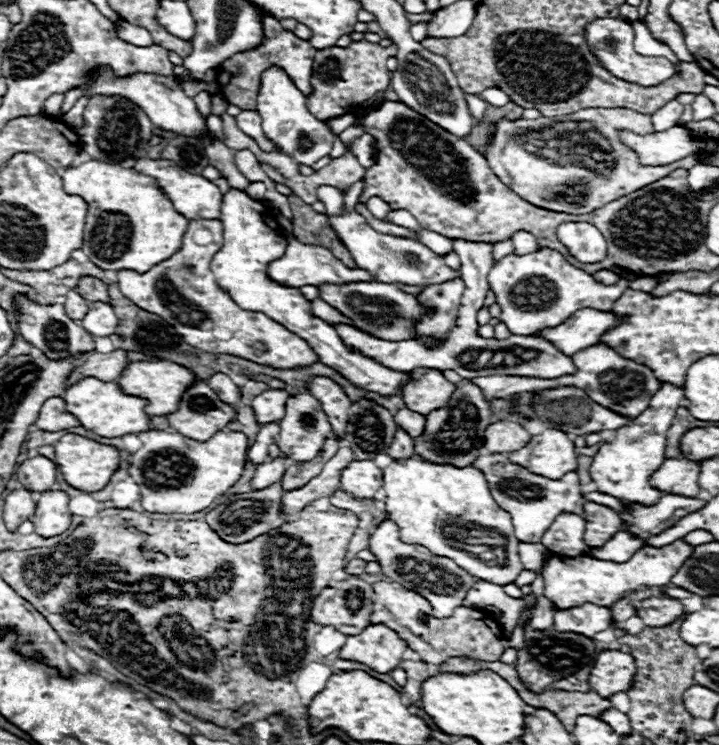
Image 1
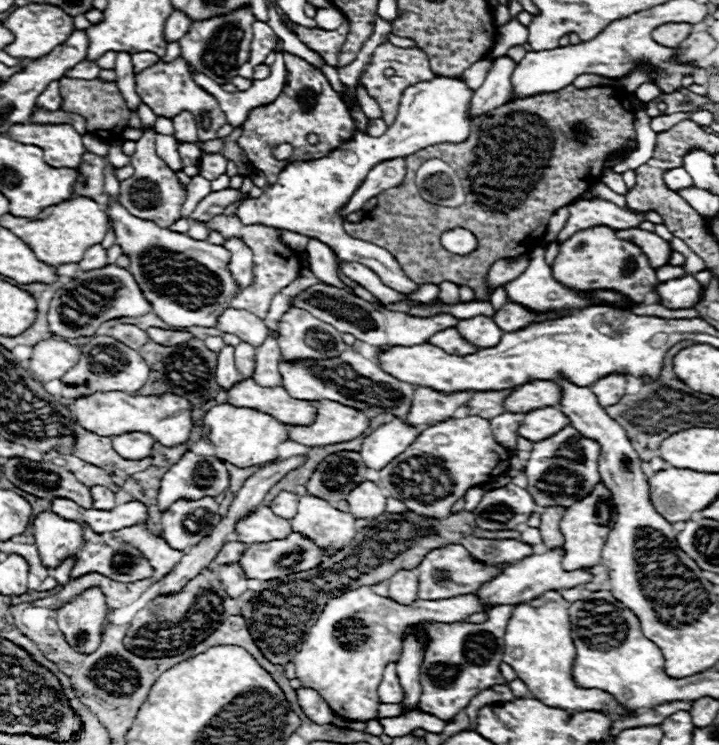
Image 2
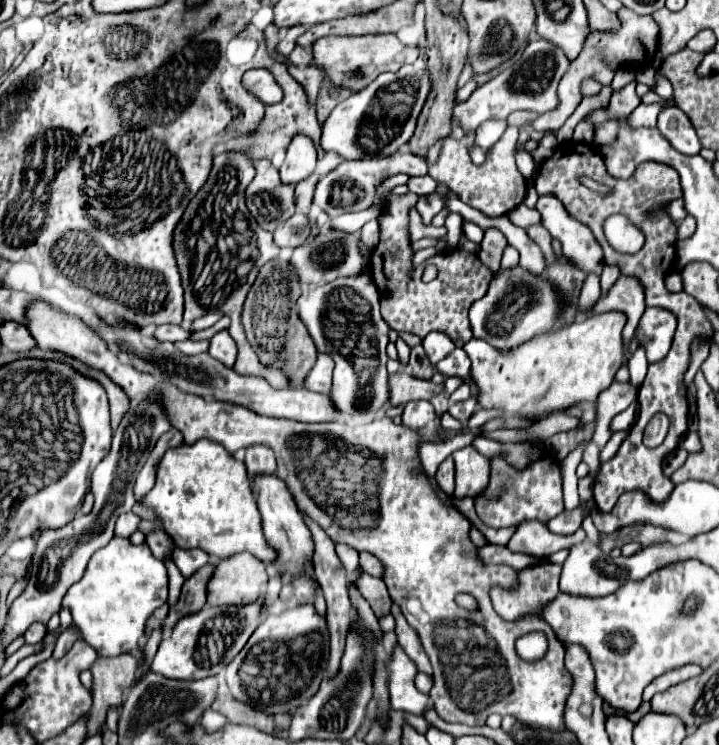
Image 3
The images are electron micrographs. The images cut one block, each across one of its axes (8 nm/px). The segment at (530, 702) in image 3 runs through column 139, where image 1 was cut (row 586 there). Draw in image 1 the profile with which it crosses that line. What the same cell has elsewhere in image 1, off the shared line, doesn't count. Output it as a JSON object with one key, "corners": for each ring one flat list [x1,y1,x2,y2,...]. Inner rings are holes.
{"corners":[[386,580,374,582,372,590,374,590,374,598,372,598,370,622,386,624,394,632,398,632,402,636,402,640,408,644,408,648,414,650,416,654,420,654,420,660,426,664,440,666,440,664,444,664,446,658,462,656,462,654,492,662,492,660,500,660,500,656,504,654,504,632,502,632,500,624,488,612,458,606,450,618,432,616,428,620,428,628,426,628,418,620,418,612,432,614,432,606,428,604,428,600,424,600,424,596,420,596,418,592,412,592,408,588,400,588,400,584,392,584]]}

